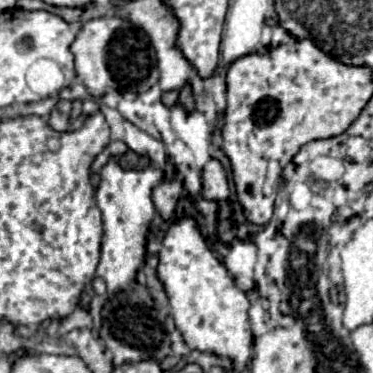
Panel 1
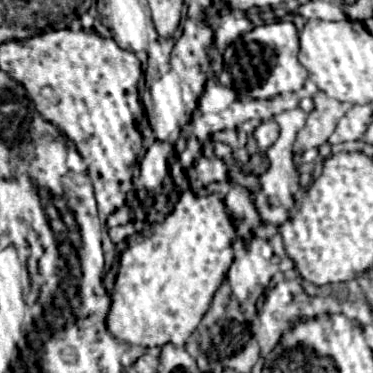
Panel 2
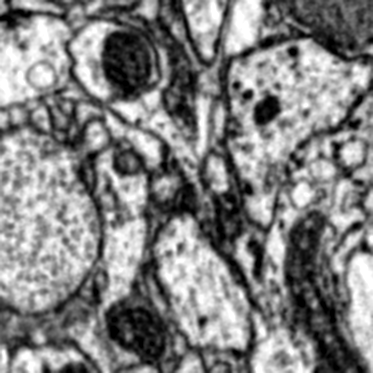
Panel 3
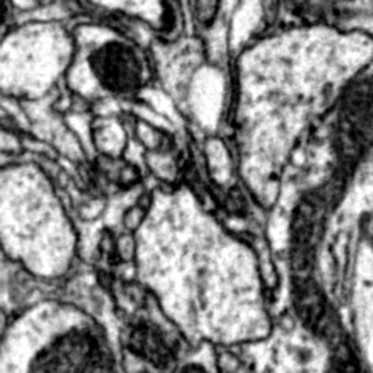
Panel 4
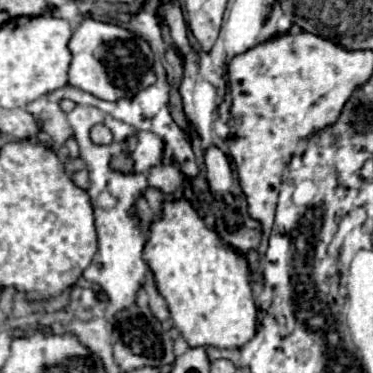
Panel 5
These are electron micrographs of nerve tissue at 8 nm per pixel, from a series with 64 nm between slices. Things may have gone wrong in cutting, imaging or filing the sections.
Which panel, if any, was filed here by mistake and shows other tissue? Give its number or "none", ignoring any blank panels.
none

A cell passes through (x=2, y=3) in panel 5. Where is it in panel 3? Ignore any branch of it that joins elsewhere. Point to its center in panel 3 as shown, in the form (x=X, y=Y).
(x=20, y=2)

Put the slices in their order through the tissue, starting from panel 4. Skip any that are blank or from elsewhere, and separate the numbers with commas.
4, 2, 5, 3, 1

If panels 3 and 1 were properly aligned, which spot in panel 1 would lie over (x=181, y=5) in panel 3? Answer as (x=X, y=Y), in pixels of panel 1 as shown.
(x=181, y=5)

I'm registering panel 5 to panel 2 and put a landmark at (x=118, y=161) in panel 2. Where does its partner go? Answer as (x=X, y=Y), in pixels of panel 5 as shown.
(x=254, y=161)

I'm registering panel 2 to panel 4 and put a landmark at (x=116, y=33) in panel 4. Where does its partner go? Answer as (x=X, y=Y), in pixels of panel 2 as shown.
(x=256, y=33)

